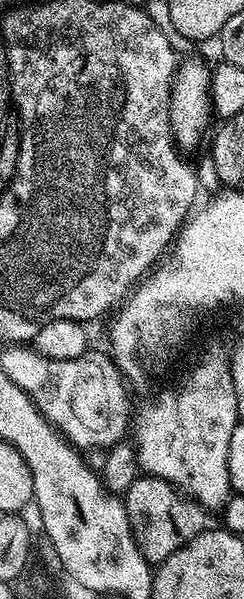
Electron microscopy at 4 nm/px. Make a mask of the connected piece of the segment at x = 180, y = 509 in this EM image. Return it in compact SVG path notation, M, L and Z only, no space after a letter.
M141 474L134 485L123 492L122 498L138 549L152 565L166 561L180 546L198 537L210 523L209 512L192 495L181 493L175 483L167 483L156 475Z

